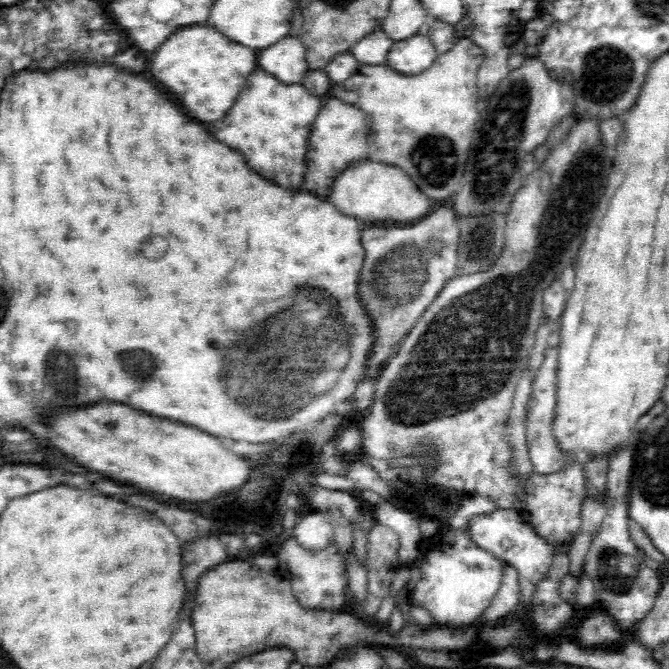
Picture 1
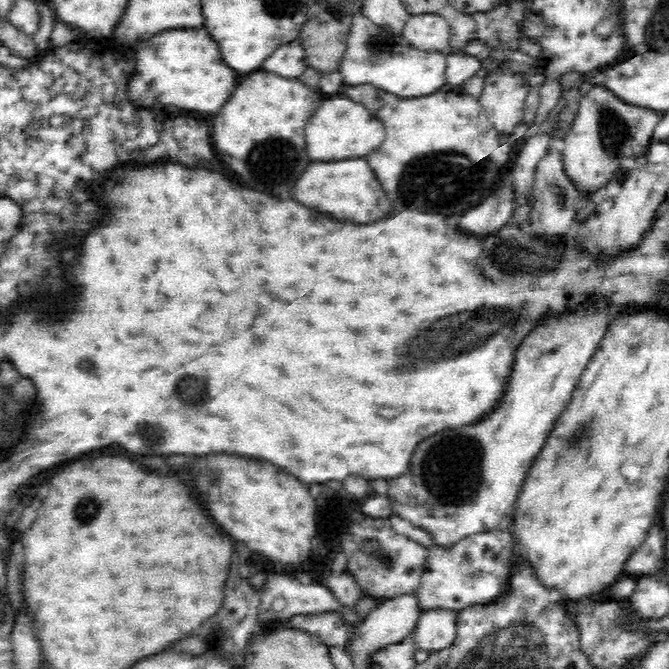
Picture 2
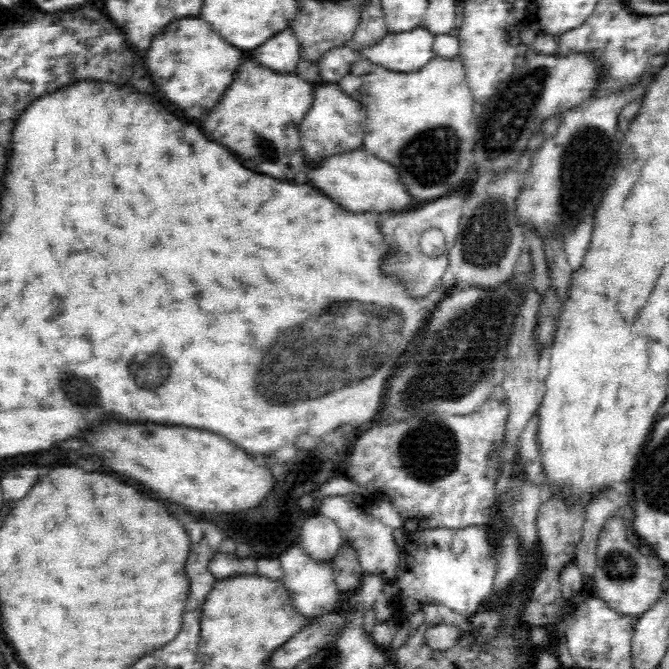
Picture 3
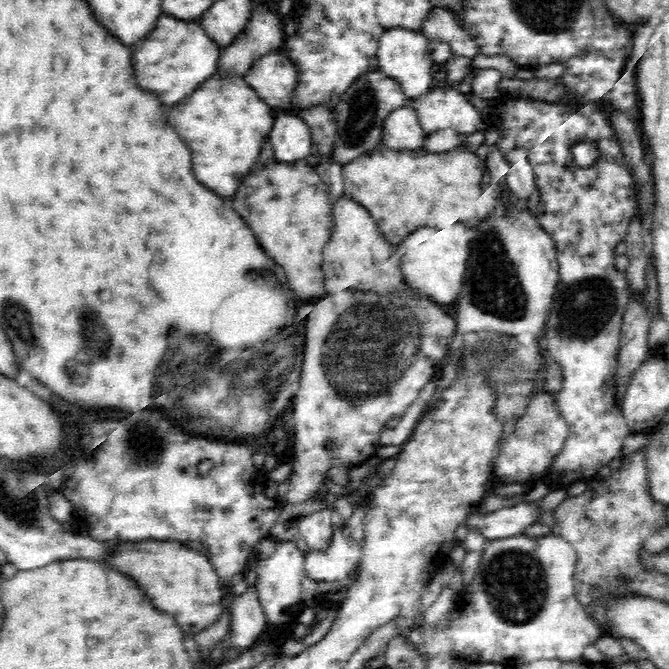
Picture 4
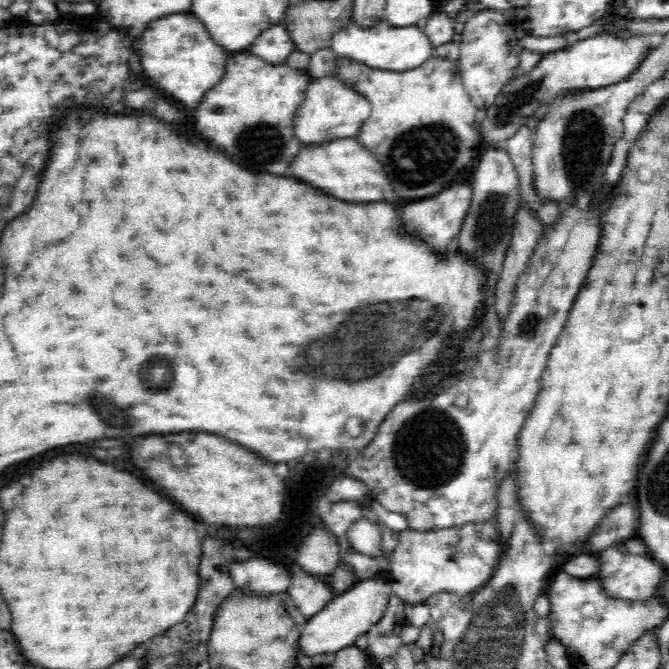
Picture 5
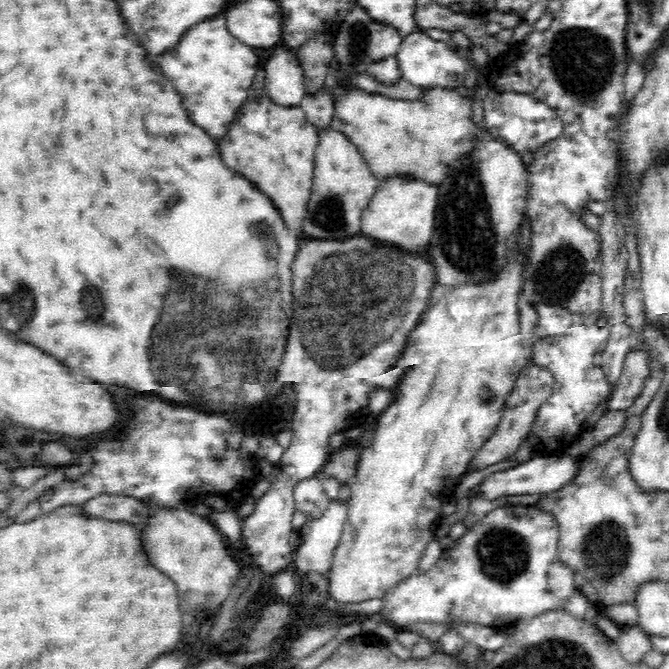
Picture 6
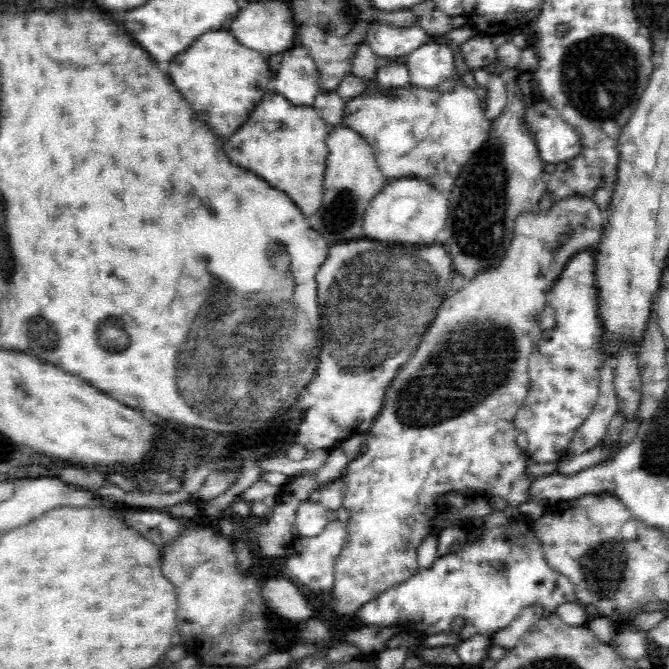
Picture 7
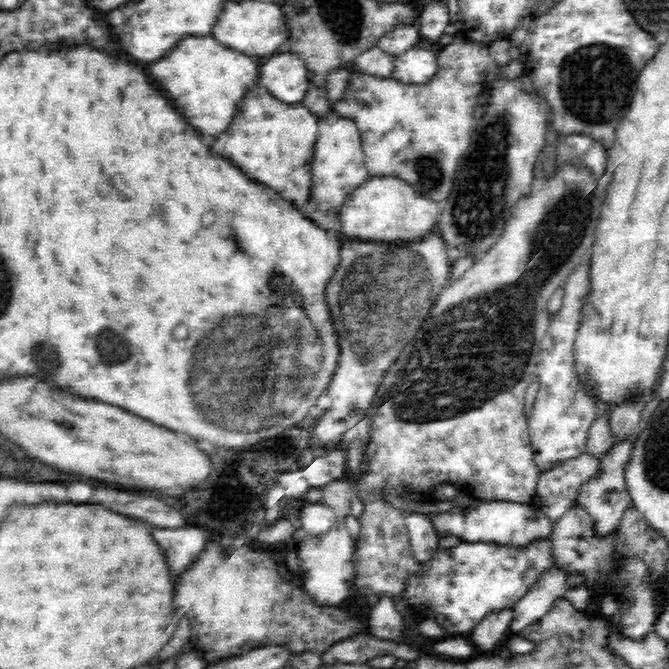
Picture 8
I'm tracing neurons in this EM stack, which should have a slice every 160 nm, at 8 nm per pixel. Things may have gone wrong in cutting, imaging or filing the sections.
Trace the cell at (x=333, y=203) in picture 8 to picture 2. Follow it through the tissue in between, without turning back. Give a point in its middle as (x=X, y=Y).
(x=339, y=129)

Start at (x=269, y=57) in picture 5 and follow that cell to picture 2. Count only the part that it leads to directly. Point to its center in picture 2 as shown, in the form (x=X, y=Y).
(x=289, y=61)

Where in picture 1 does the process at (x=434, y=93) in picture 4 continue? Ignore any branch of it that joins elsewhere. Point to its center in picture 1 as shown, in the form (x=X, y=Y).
(x=412, y=56)

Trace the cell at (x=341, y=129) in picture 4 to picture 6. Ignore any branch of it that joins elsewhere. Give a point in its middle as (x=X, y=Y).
(x=360, y=42)

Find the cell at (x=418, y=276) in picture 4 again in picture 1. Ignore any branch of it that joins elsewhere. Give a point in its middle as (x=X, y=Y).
(x=372, y=192)

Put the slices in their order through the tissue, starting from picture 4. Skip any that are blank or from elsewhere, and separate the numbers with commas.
4, 6, 7, 8, 1, 3, 5, 2

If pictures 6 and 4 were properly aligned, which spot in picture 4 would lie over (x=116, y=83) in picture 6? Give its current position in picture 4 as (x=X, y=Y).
(x=123, y=133)

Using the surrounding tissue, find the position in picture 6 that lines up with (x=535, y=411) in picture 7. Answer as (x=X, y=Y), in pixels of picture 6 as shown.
(x=538, y=396)

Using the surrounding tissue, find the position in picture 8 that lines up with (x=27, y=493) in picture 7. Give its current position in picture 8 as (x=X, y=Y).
(x=21, y=500)

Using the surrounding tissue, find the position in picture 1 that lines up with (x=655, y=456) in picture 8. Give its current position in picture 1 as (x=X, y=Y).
(x=649, y=463)

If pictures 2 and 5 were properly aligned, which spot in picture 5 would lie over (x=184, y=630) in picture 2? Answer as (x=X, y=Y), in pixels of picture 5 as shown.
(x=163, y=617)

